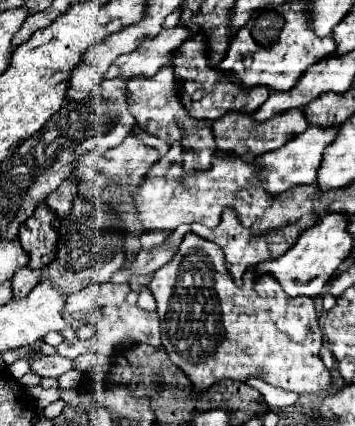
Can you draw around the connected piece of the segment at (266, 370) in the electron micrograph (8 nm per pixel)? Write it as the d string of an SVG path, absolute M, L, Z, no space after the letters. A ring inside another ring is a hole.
M188 233L172 261L154 273L148 289L158 303L156 311L160 317L162 347L166 349L170 361L186 373L194 393L208 391L220 379L246 381L248 377L258 377L284 391L322 395L332 391L330 371L324 367L318 355L322 347L322 331L318 327L314 299L290 299L282 287L278 287L278 281L270 279L270 275L254 281L252 271L246 271L242 283L236 285L234 279L230 279L230 273L224 269L222 249L216 243Z

